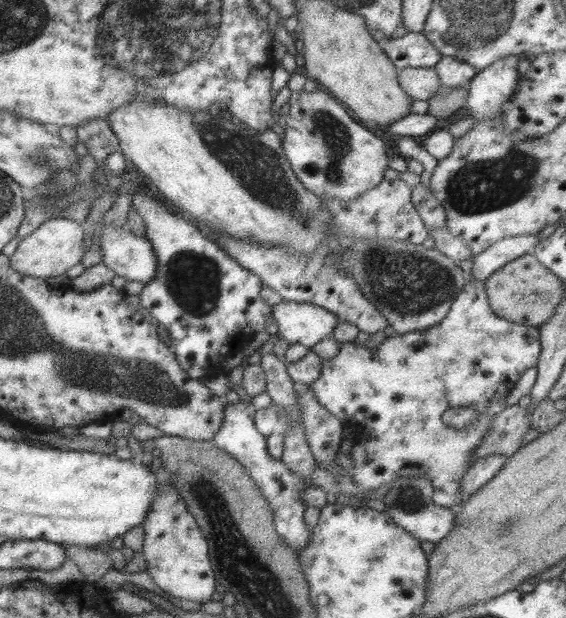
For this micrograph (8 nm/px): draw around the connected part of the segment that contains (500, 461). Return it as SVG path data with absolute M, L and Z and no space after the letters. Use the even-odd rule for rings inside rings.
M499 454L479 458L475 464L464 470L460 482L461 498L465 499L481 486L487 484L502 467L506 461L505 457Z

